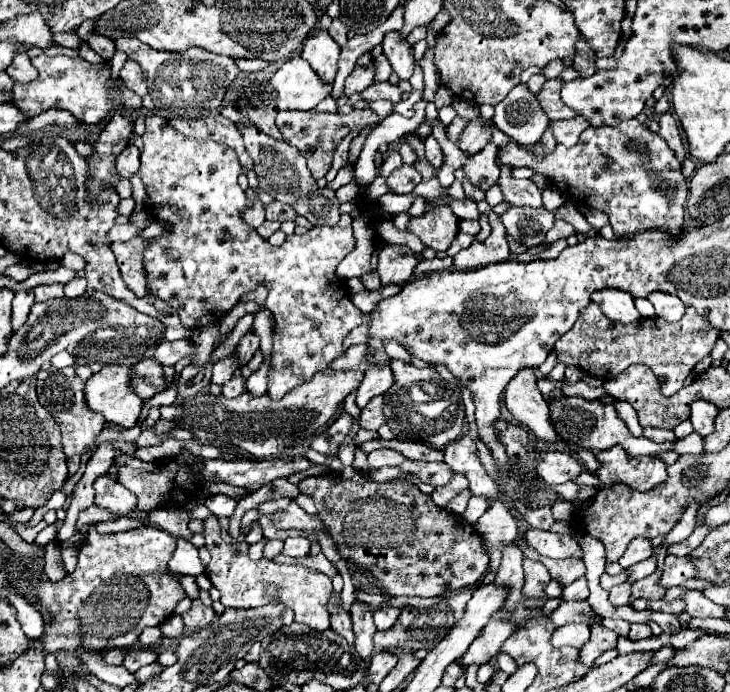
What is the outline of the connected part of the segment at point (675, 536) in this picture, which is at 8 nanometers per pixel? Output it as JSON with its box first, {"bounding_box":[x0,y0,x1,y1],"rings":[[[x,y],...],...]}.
{"bounding_box":[663,502,705,546],"rings":[[[701,502],[701,504],[689,504],[687,506],[687,510],[683,512],[683,518],[677,522],[677,526],[665,536],[665,542],[663,542],[663,546],[669,546],[669,544],[673,544],[673,542],[679,542],[679,540],[683,540],[683,538],[687,538],[693,530],[695,530],[695,514],[697,514],[697,510],[703,506],[705,502]]]}

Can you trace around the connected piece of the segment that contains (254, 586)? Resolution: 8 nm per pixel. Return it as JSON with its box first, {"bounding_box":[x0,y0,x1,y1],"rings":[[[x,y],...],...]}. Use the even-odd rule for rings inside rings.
{"bounding_box":[203,516,331,632],"rings":[[[211,516],[205,520],[203,536],[205,536],[205,546],[211,554],[205,574],[211,580],[211,584],[221,592],[221,604],[225,608],[257,608],[257,606],[281,602],[283,606],[295,612],[295,622],[303,622],[317,632],[323,632],[329,628],[327,602],[331,598],[331,580],[325,574],[305,568],[305,566],[281,566],[267,558],[261,558],[259,562],[249,560],[247,556],[249,544],[245,542],[225,544],[223,542],[219,534],[217,516]],[[267,586],[279,588],[279,594],[277,596],[267,594]]]}

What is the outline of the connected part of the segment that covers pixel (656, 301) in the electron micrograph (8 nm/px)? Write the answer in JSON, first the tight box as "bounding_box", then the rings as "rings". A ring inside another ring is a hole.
{"bounding_box":[647,292,685,322],"rings":[[[653,292],[647,296],[647,300],[653,304],[655,314],[665,318],[667,322],[677,322],[685,314],[685,304],[677,296],[669,296],[665,292]]]}

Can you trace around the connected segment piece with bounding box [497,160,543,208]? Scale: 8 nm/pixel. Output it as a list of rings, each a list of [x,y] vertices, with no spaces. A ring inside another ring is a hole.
[[[497,160],[497,164],[501,168],[497,184],[501,186],[503,198],[507,202],[511,202],[513,206],[533,206],[533,208],[543,206],[541,204],[541,192],[533,180],[517,180],[511,176],[511,166],[501,164],[499,160]]]

